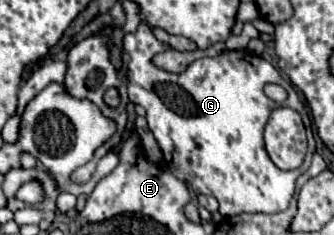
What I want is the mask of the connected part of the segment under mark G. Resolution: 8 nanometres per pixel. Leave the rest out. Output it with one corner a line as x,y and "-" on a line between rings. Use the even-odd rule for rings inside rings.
139,24
135,34
125,34
123,40
125,52
131,56
129,66
127,66
127,80
129,80
129,100
133,104
141,104
147,110
147,124
149,130
153,132
155,140
159,142
161,150
163,150
163,158
167,168
171,170
173,176
177,176
181,182
185,182
195,194
211,194
219,200
219,208
221,208
221,216
235,216
235,214
243,214
243,212
261,212
261,214
275,214
281,212
289,206
293,192
295,192
295,180
301,174
301,170
305,172
309,166
309,160
315,152
315,140
311,134
311,122
309,122
309,114
303,106
303,102
299,100
295,88
281,78
281,74
261,56
251,54
251,52
243,52
243,50
225,50
223,54
215,56
215,58
201,58
195,64
187,66
187,70
183,74
171,74
165,70
159,70
151,58
163,50
161,42
153,36
151,28
147,24
-
267,82
275,82
281,84
287,92
289,98
283,104
273,102
271,98
265,96
263,86
-
277,106
289,106
293,110
297,110
307,126
309,132
309,150
303,162
301,170
279,170
271,158
265,154
265,142
263,142
263,128
267,118
271,116
271,112

